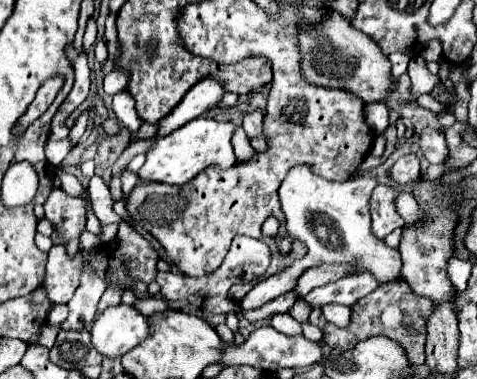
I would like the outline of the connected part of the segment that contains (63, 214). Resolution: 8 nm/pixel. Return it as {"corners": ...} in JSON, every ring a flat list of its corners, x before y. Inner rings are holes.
{"corners":[[55,187,43,207,45,207,45,217,55,225,55,231,65,243,81,237,81,233,85,231,85,223,87,223,87,193,85,197,71,197,61,187]]}

